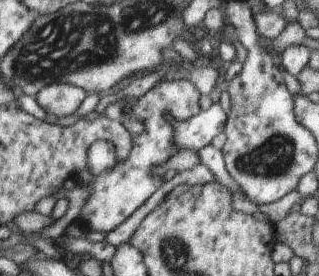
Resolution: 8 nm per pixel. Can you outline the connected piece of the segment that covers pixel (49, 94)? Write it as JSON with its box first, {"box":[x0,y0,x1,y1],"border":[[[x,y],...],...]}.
{"box":[34,81,86,118],"border":[[[56,81],[46,85],[34,95],[38,105],[45,113],[57,118],[74,114],[84,97],[86,97],[86,93],[78,86]]]}

